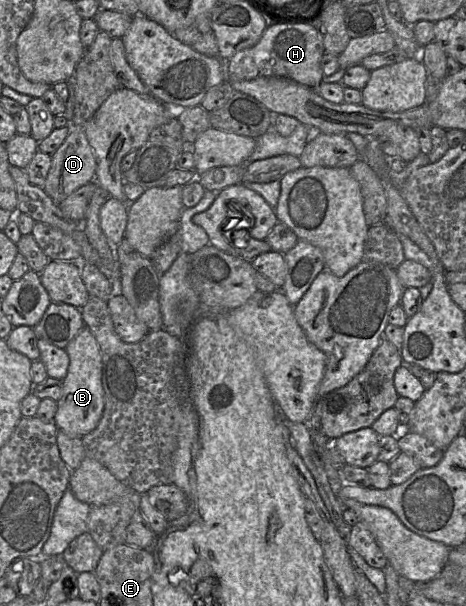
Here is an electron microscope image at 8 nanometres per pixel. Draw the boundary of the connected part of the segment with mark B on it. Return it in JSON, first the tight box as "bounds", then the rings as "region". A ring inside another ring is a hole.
{"bounds":[54,326,104,437],"region":[[[84,326],[64,348],[69,355],[66,377],[62,380],[62,395],[57,402],[54,423],[58,430],[70,437],[80,437],[94,430],[104,410],[102,385],[102,356],[99,344],[92,331]]]}

